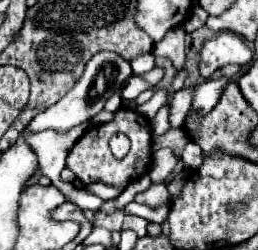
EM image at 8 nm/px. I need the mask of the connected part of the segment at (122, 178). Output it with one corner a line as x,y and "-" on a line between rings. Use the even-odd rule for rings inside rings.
119,108
115,112
115,118
111,122
99,124
99,126
91,126
71,148
69,156
67,156
67,168
81,180
81,182
105,182
111,186
119,186
125,188
129,182
137,180
139,176
143,176
147,172
151,164
151,128
149,128
149,120
145,116
141,116
137,110
133,108
-
115,132
123,132
129,136
131,140
131,150
123,160
117,160
111,150
109,150
109,138

